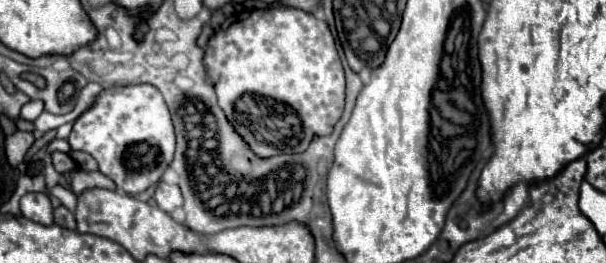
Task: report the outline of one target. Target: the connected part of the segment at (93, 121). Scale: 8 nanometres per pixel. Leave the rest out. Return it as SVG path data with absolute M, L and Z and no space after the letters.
M153 85L109 87L77 117L69 135L69 145L75 151L89 153L97 161L99 171L107 175L119 191L129 195L143 193L163 177L173 161L175 133L171 113L163 95Z

